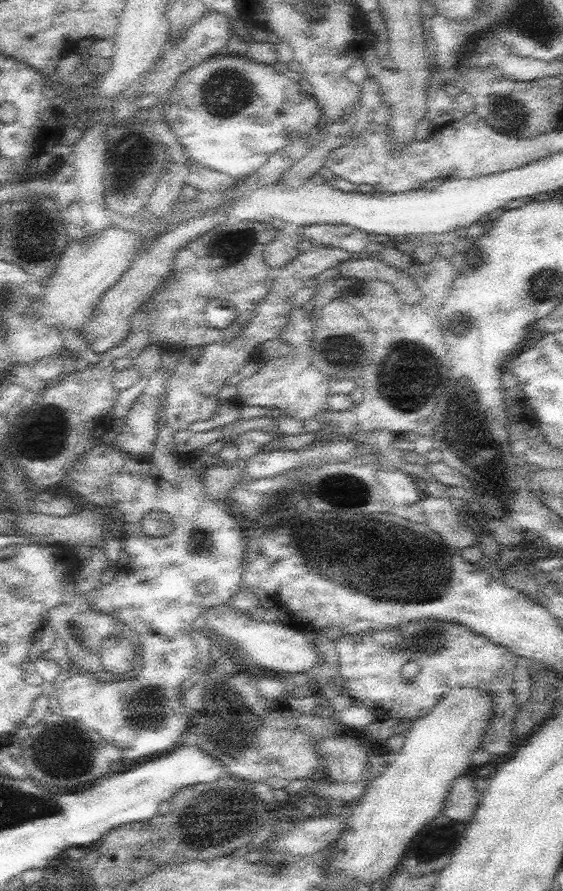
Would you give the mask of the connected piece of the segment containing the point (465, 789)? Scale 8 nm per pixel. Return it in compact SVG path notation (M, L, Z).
M467 774L459 776L453 782L447 794L447 800L443 804L443 810L441 810L445 818L469 824L479 804L479 792L473 788L473 782L475 782L475 776L467 776Z

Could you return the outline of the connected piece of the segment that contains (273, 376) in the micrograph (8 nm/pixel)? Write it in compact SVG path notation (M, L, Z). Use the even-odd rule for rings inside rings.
M301 306L291 308L291 316L287 322L287 328L283 330L283 336L279 338L283 340L281 344L289 344L293 346L291 354L277 358L277 360L269 360L269 362L257 362L259 372L253 374L251 378L235 384L237 388L237 396L235 400L231 400L237 406L271 406L271 408L279 408L283 410L289 418L299 418L299 420L313 420L313 418L321 418L327 410L331 410L329 406L329 398L331 398L331 380L329 376L325 376L317 366L313 366L313 352L311 352L311 344L313 344L313 322L311 316L307 316Z

